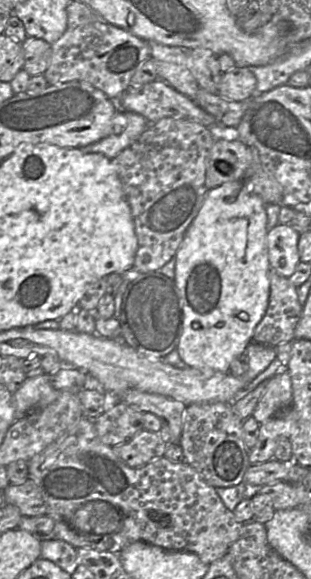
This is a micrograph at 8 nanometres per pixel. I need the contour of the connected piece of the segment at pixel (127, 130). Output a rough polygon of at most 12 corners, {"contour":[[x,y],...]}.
{"contour":[[118,110],[112,134],[80,150],[112,160],[132,145],[150,123]]}

